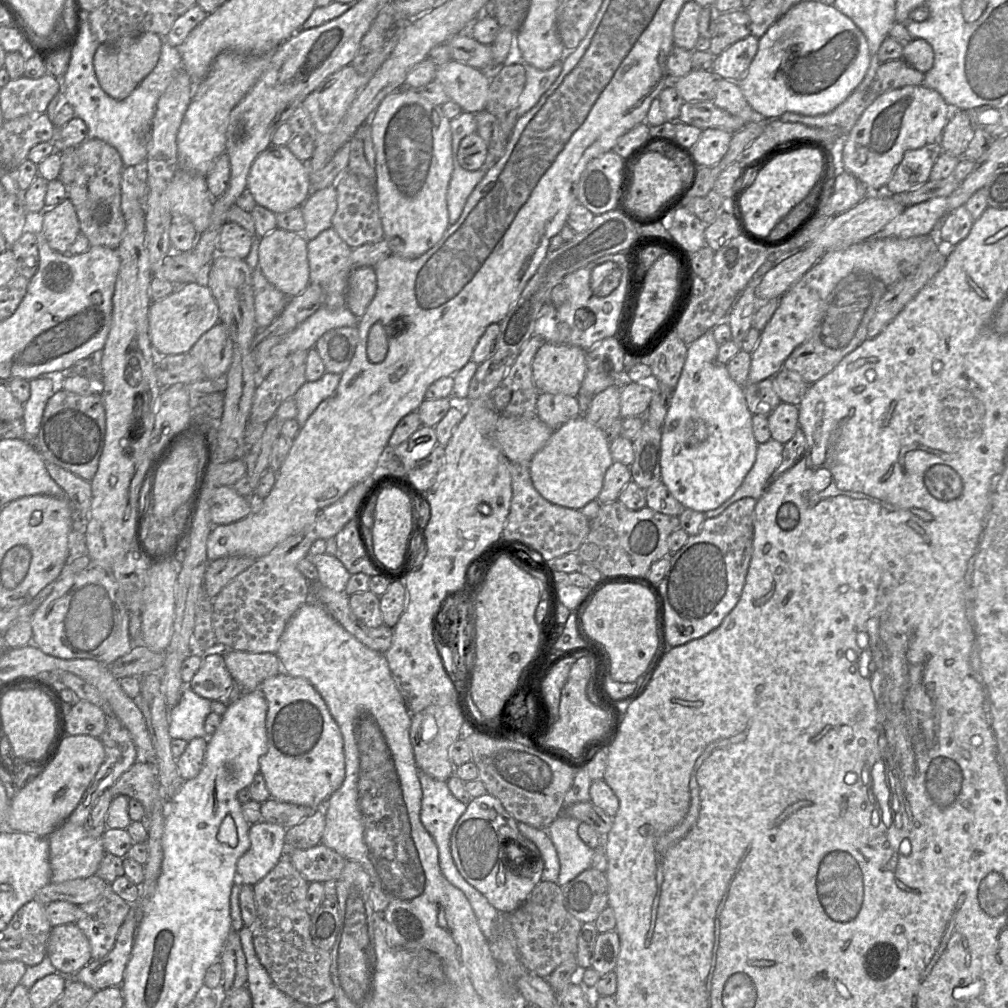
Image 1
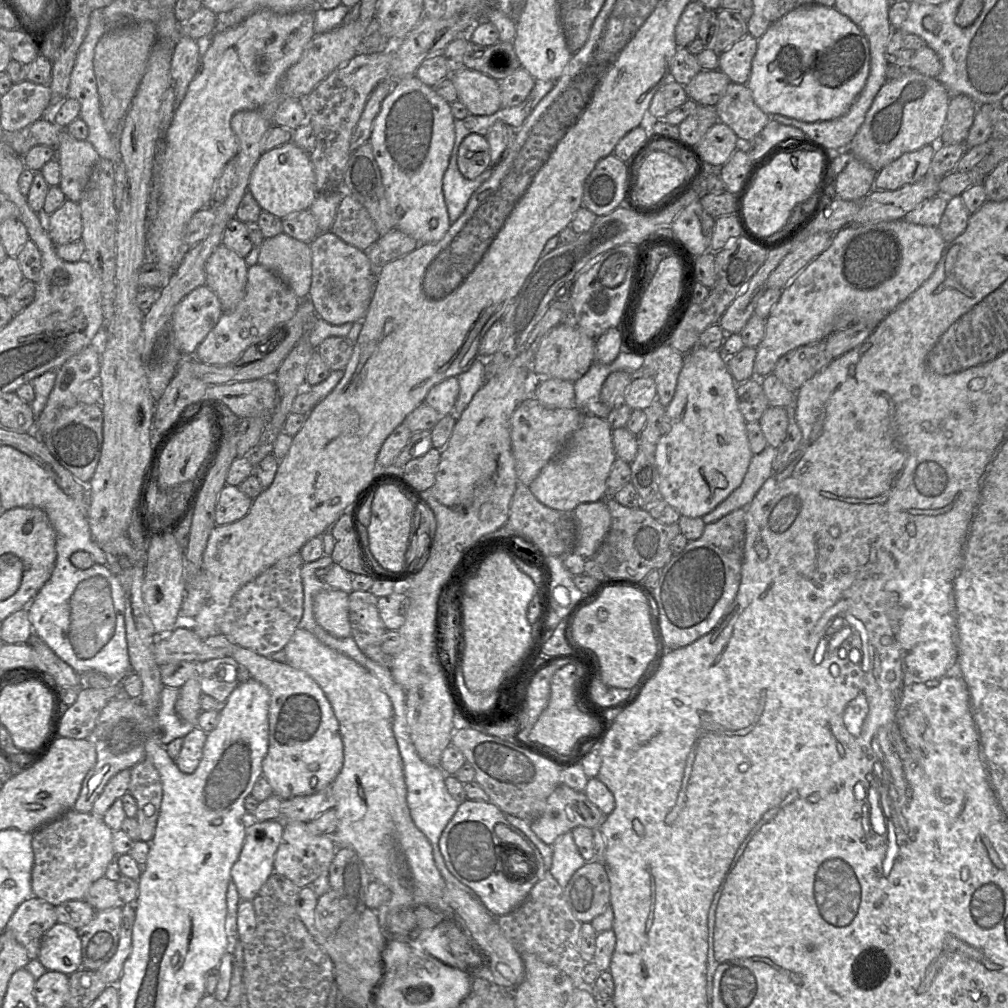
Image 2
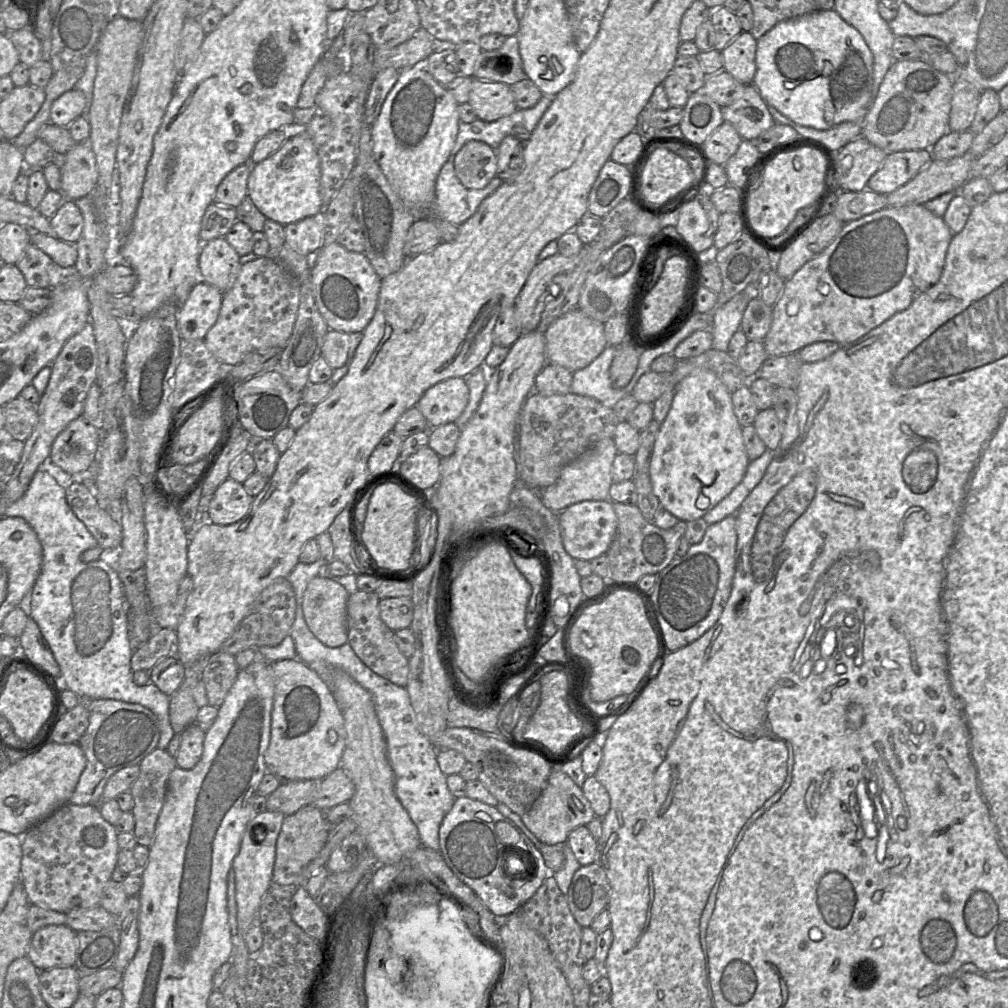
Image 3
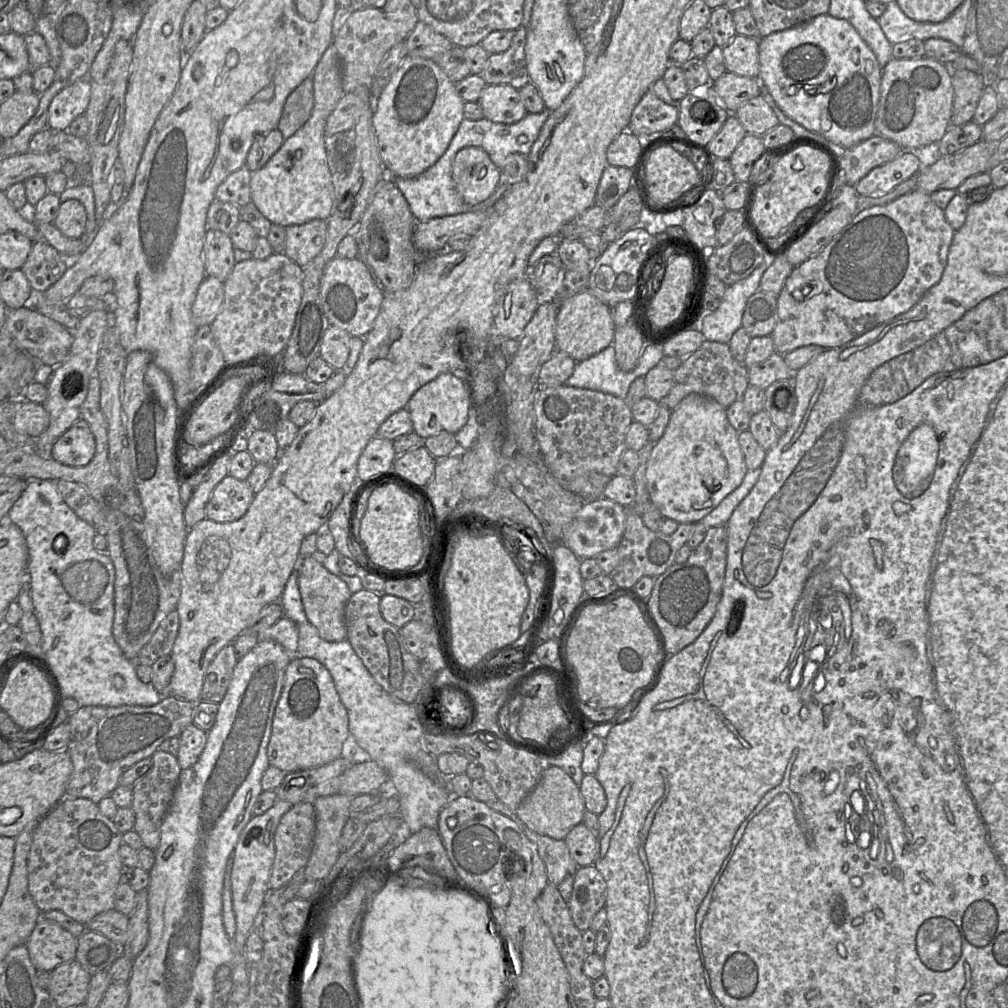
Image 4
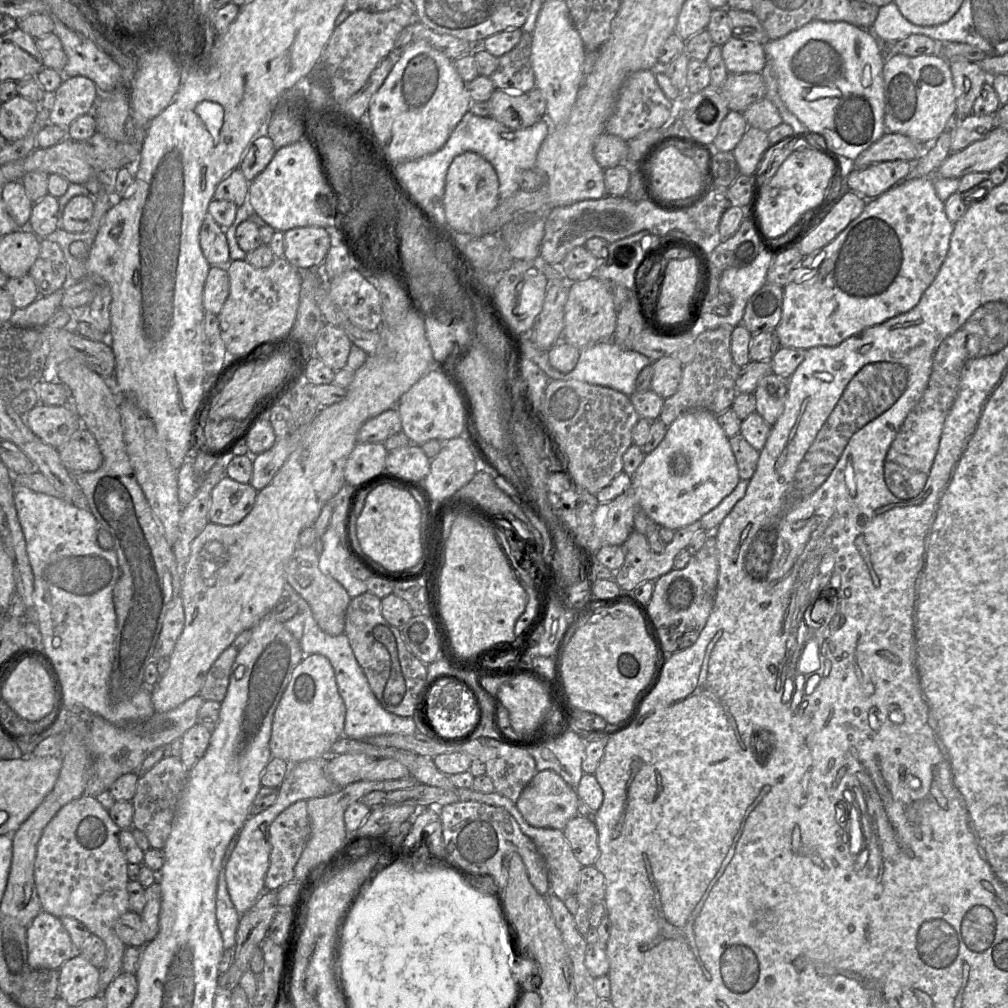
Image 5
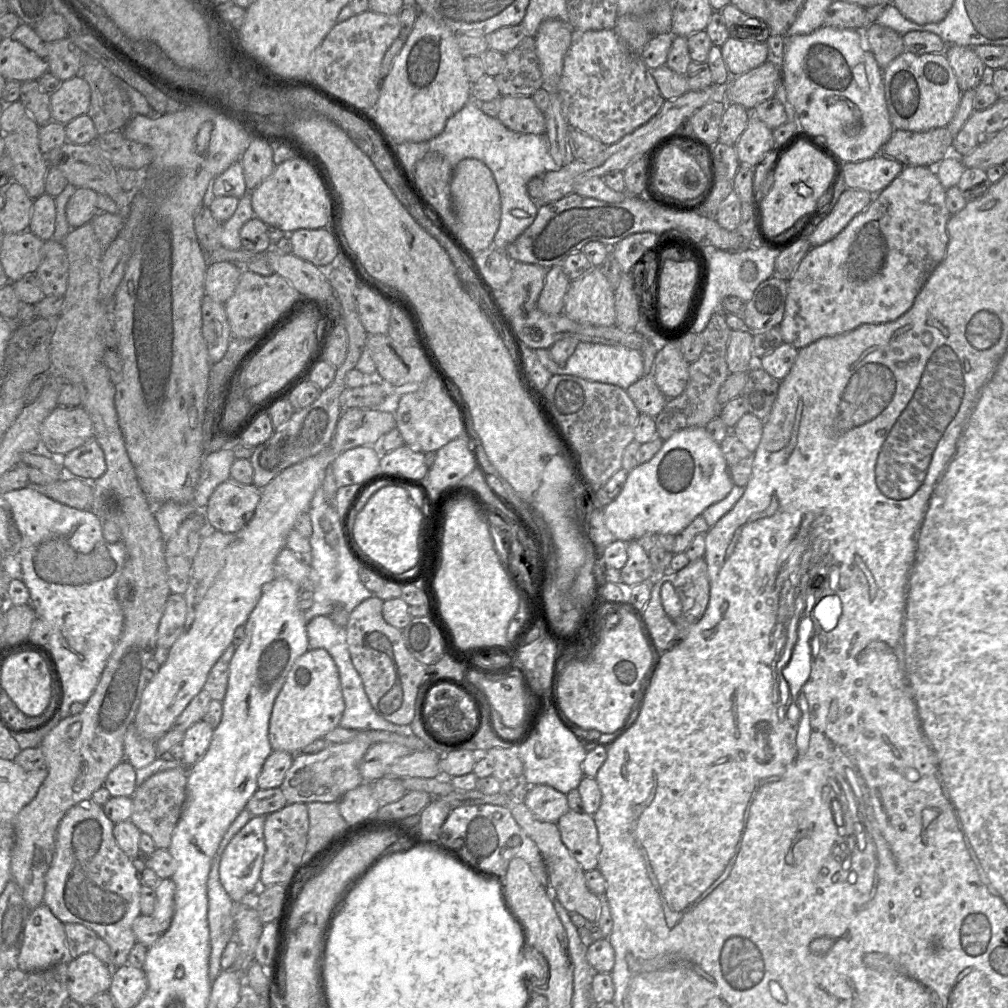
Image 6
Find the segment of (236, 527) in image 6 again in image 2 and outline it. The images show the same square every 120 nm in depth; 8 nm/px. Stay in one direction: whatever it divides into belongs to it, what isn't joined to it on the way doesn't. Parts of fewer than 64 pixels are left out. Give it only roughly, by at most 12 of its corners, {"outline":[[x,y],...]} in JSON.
{"outline":[[226,484],[215,507],[216,525],[249,512],[252,501],[239,486]]}

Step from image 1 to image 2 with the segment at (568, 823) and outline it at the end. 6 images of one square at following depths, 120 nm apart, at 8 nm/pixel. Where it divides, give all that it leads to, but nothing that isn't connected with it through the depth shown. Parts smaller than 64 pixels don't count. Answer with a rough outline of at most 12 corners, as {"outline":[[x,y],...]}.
{"outline":[[572,832],[552,844],[549,872],[564,889],[586,862]]}

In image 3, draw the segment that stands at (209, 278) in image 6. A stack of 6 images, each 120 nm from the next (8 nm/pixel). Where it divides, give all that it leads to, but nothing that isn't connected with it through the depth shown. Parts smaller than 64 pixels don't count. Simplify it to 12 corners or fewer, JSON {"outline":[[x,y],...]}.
{"outline":[[198,280],[176,314],[183,341],[204,339],[223,292]]}

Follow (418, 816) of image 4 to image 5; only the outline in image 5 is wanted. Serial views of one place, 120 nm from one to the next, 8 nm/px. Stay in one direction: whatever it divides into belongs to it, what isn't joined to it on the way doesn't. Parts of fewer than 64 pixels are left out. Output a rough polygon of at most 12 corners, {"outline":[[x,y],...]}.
{"outline":[[286,582],[281,599],[304,615],[300,647],[334,669],[345,737],[412,735],[412,717],[380,705],[346,634],[332,636]]}

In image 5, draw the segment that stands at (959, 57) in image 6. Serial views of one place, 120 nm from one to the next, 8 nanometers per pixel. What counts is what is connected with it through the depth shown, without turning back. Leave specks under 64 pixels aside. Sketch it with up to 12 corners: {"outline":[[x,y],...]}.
{"outline":[[949,62],[956,117],[970,115],[983,85],[993,86],[977,62]]}

